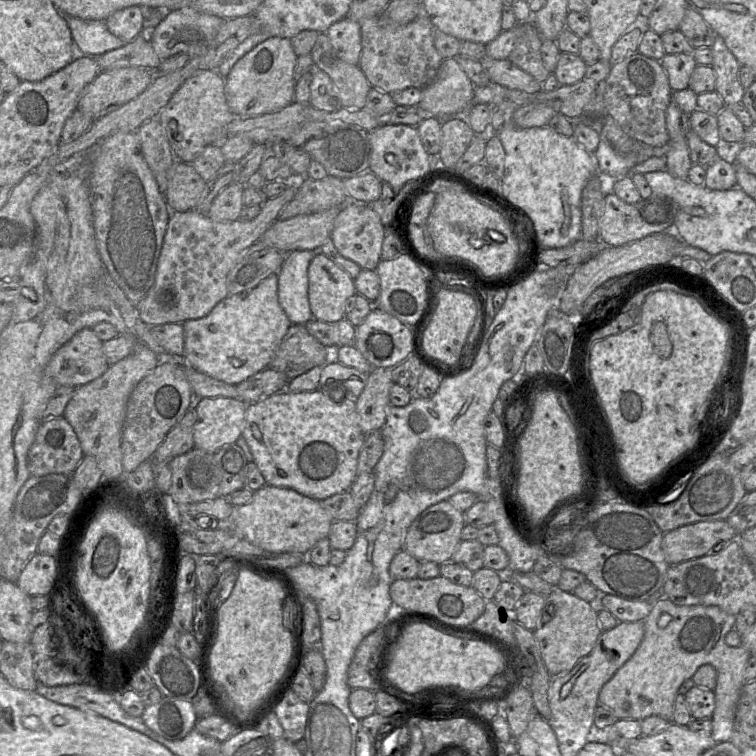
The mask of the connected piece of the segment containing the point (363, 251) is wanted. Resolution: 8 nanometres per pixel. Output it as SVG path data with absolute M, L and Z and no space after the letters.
M347 201L334 220L330 238L337 251L361 269L375 270L381 260L382 242L387 233L379 215L366 203Z

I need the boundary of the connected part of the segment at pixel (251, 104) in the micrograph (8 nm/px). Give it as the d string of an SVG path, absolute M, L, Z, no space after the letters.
M270 37L241 57L225 78L225 98L234 117L254 117L273 113L294 101L293 78L298 56L290 39Z

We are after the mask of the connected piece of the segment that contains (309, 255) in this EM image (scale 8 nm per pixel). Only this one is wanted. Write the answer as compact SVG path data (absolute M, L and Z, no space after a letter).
M319 249L295 250L285 254L278 271L278 301L292 324L313 319L308 298L308 267Z

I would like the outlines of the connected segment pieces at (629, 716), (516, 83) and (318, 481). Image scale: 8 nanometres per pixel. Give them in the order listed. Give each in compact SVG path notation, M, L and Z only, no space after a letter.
M662 597L652 605L651 612L643 621L644 637L637 650L601 689L598 705L609 708L618 720L642 721L659 716L672 722L680 686L692 679L701 666L708 664L717 672L711 737L716 743L730 742L745 685L744 670L751 656L745 646L730 647L725 642L735 623L736 615L717 606L680 606Z
M484 57L480 62L486 69L491 82L507 89L522 90L528 94L535 94L542 90L542 83L508 59L497 60Z
M284 389L259 401L246 403L241 436L245 439L266 484L291 488L315 500L324 500L348 491L357 477L360 449L366 434L359 426L355 398L321 389L290 391Z

